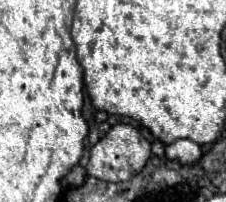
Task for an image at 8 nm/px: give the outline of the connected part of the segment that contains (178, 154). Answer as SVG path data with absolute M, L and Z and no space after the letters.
M178 139L172 145L166 147L166 157L170 161L180 161L184 165L194 165L198 159L202 159L202 149L198 143L190 139Z

